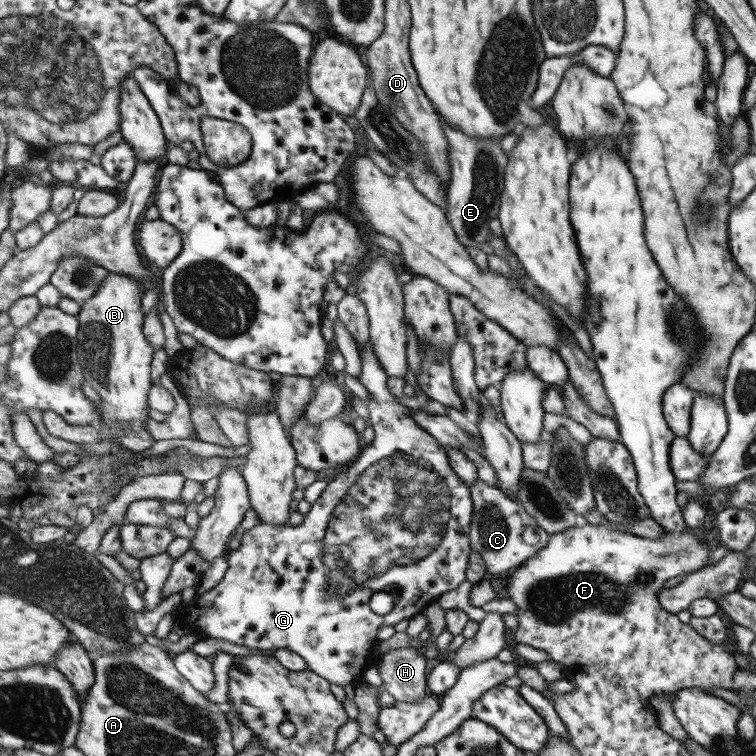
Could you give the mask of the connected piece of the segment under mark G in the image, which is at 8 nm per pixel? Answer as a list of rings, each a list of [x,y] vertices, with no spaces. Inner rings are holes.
[[[368,342],[366,346],[359,346],[359,350],[363,361],[363,372],[360,380],[371,394],[368,407],[370,410],[370,426],[375,432],[372,442],[366,446],[365,450],[357,457],[357,460],[353,461],[353,464],[335,474],[335,478],[328,483],[317,501],[311,505],[310,511],[300,525],[292,526],[287,524],[277,526],[276,524],[261,522],[250,530],[244,531],[238,549],[228,551],[227,559],[230,565],[221,582],[213,590],[203,595],[195,594],[192,600],[188,603],[182,603],[179,609],[174,612],[174,620],[183,625],[184,628],[188,628],[189,632],[199,634],[200,640],[215,638],[215,640],[225,640],[225,642],[233,642],[233,644],[240,644],[240,646],[259,651],[272,650],[275,652],[283,648],[291,650],[303,657],[307,662],[307,667],[312,672],[340,687],[354,687],[357,682],[362,682],[363,674],[365,674],[367,668],[376,667],[380,662],[380,654],[375,654],[375,649],[378,648],[379,642],[377,633],[381,631],[383,626],[395,626],[403,619],[409,620],[413,616],[423,613],[425,608],[436,602],[442,594],[459,588],[467,580],[467,566],[469,566],[469,556],[471,556],[472,550],[470,532],[472,531],[472,522],[475,515],[471,486],[452,467],[447,446],[441,444],[432,434],[421,428],[410,415],[410,408],[402,404],[400,399],[390,391],[388,387],[390,376],[381,366],[372,342]],[[361,552],[367,554],[363,562],[359,560]],[[377,592],[388,592],[395,597],[393,608],[384,615],[375,614],[371,610],[371,606],[369,606],[373,594],[377,594]]]

